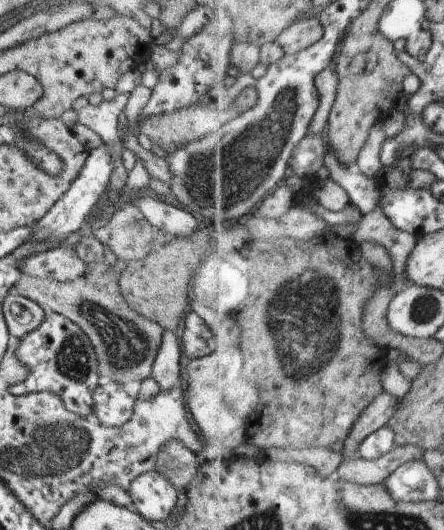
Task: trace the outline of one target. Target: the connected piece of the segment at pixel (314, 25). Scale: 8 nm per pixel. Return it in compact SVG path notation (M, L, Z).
M317 17L306 18L295 22L279 38L287 54L298 54L317 45L324 36L324 27Z

